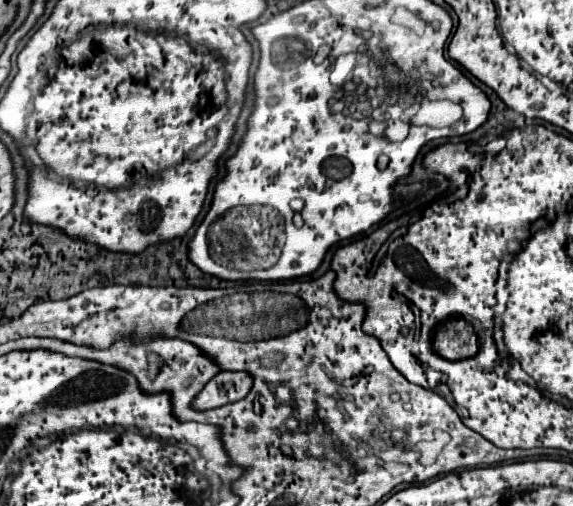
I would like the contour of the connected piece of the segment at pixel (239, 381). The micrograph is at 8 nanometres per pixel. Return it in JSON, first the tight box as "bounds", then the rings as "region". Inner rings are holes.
{"bounds":[193,372,251,410],"region":[[[219,372],[195,396],[193,408],[209,410],[209,408],[217,408],[241,400],[249,394],[249,388],[251,388],[251,376],[243,372]]]}

